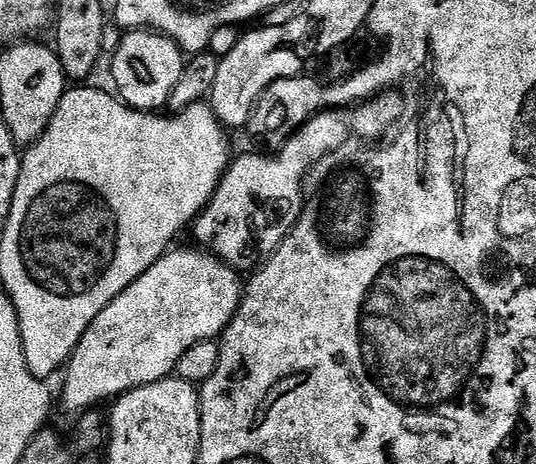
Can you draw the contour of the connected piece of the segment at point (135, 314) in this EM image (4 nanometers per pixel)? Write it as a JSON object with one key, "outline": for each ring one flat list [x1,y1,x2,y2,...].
{"outline":[[193,248,167,251,156,264,148,267,148,271,144,271,144,275,140,275,140,279,133,281,115,301,100,311,100,315,96,315,64,369,66,382,62,385,62,405,68,412,81,415,98,407,101,401,109,402,123,393,164,381,177,370,180,355,184,355,188,347,197,341,221,338,242,301,244,281,213,253]]}

